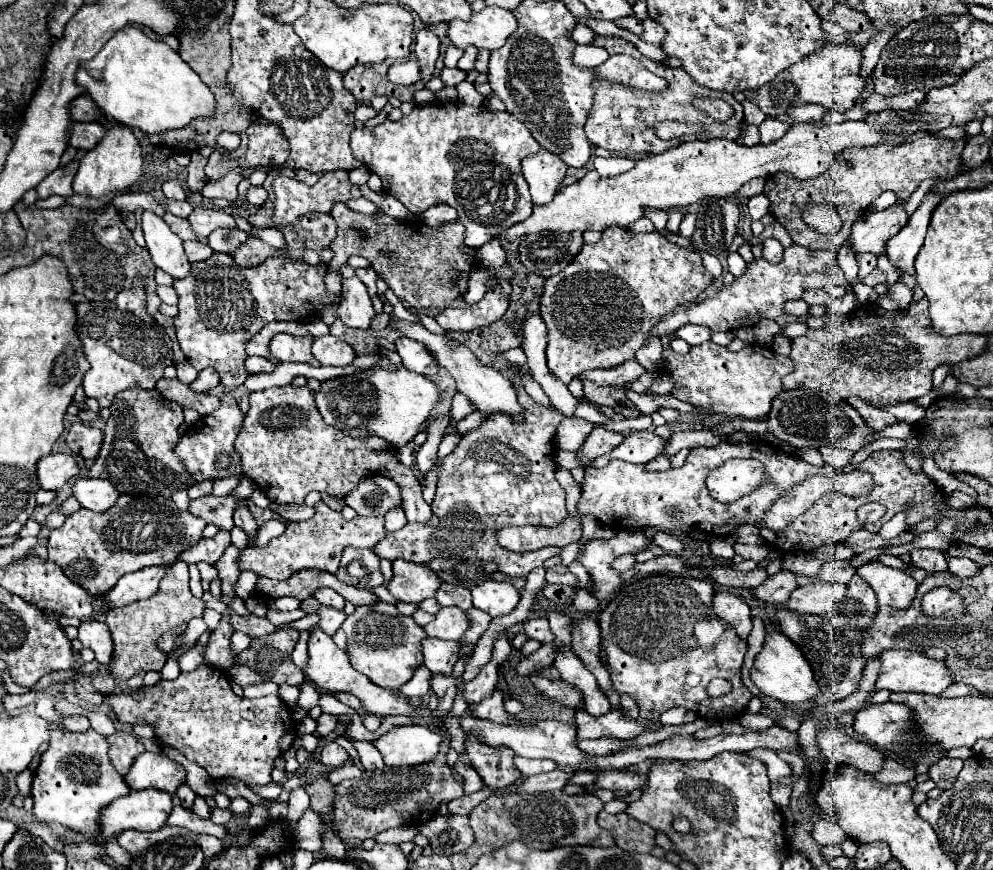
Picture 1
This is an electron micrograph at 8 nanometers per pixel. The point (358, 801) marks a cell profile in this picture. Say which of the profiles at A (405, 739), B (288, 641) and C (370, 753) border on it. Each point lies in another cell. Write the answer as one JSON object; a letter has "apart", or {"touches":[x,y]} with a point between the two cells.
{"A":{"touches":[419,763]},"B":"apart","C":{"touches":[374,769]}}

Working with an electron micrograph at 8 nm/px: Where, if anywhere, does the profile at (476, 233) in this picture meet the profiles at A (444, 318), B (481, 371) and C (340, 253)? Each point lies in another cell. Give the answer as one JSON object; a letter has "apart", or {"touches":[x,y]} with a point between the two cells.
{"A":"apart","B":"apart","C":{"touches":[464,234]}}

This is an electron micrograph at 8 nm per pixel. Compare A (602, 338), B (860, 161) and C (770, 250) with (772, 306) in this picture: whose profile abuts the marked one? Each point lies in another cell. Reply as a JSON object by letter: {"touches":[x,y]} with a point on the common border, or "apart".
{"A":{"touches":[669,313]},"B":{"touches":[814,249]},"C":{"touches":[774,262]}}

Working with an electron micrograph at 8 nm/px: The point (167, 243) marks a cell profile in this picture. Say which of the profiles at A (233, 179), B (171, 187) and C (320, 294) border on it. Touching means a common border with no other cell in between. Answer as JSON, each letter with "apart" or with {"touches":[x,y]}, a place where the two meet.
{"A":"apart","B":"apart","C":{"touches":[187,275]}}

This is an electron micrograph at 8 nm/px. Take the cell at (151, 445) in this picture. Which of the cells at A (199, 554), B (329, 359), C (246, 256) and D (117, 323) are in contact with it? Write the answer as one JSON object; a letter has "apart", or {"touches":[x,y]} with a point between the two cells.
{"A":"apart","B":"apart","C":"apart","D":{"touches":[128,388]}}

